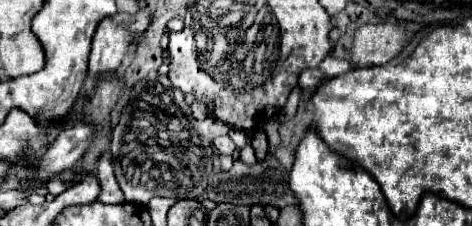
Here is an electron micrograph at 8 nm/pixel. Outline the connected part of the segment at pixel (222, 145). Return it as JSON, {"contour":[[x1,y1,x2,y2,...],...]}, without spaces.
{"contour":[[227,135,217,137,213,143,215,143,215,149,217,149,219,155,233,155,233,151,235,151,235,143]]}

